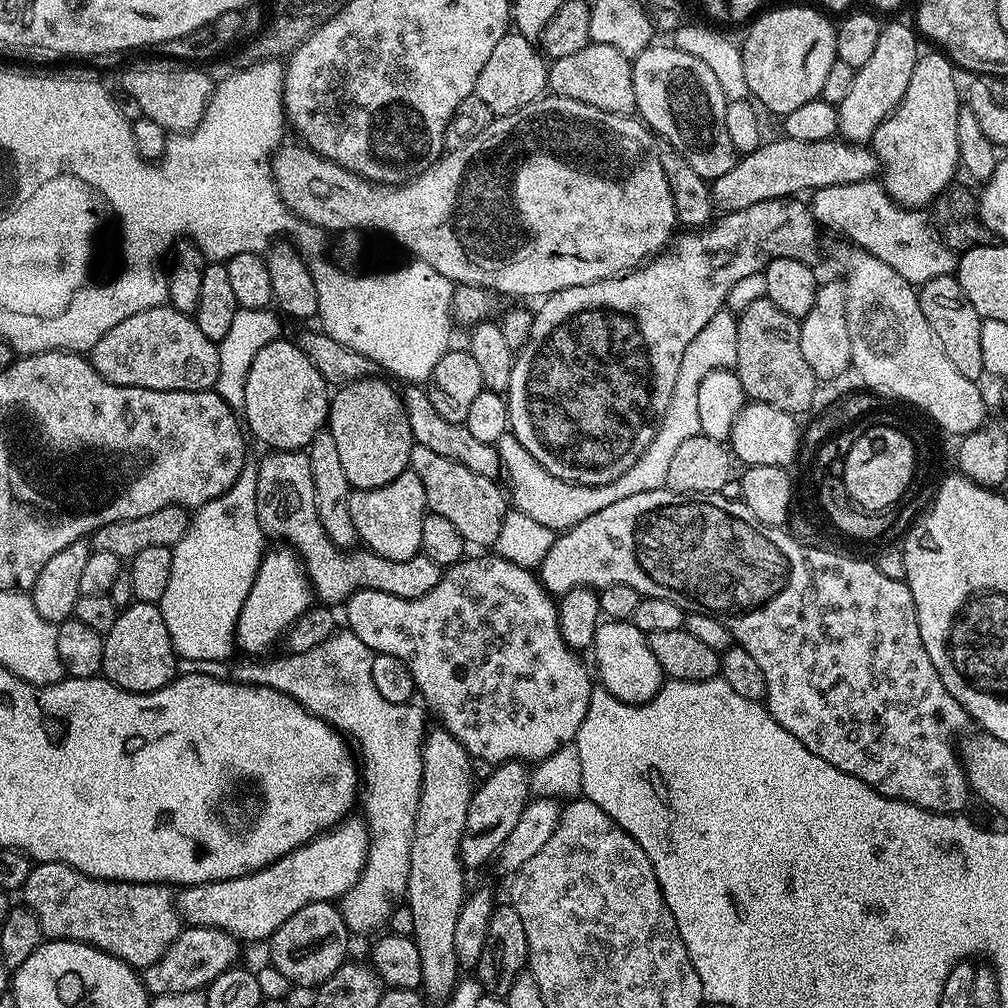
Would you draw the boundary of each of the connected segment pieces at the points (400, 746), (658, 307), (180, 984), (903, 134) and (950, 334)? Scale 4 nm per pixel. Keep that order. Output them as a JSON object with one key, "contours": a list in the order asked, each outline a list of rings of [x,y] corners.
{"contours":[[[[347,630],[335,631],[314,650],[284,654],[281,660],[240,659],[244,660],[238,661],[230,672],[236,683],[278,690],[331,724],[349,741],[355,744],[356,740],[362,765],[362,819],[368,826],[368,857],[358,882],[340,897],[338,907],[349,933],[379,933],[408,894],[410,846],[422,786],[422,758],[418,750],[423,748],[426,735],[425,709],[416,702],[399,704],[382,698],[374,687],[374,654],[370,646]]],[[[785,198],[783,200],[771,200],[770,202],[758,202],[758,206],[746,206],[746,210],[723,213],[719,218],[713,219],[703,228],[684,230],[669,243],[668,247],[658,256],[653,256],[639,268],[625,272],[623,276],[611,276],[608,280],[599,280],[586,286],[570,286],[561,292],[555,292],[553,296],[543,297],[540,309],[535,309],[533,325],[530,327],[530,336],[524,345],[513,355],[512,369],[510,370],[510,382],[506,399],[508,402],[508,426],[526,446],[530,458],[541,464],[554,478],[565,480],[571,484],[582,486],[602,486],[606,482],[614,482],[614,478],[622,478],[638,458],[650,446],[662,418],[666,414],[666,406],[670,406],[670,398],[674,394],[674,382],[678,382],[678,366],[682,366],[682,354],[686,354],[686,346],[694,339],[694,334],[714,318],[725,307],[730,286],[749,274],[763,272],[766,265],[774,258],[794,258],[804,264],[815,265],[816,255],[820,252],[821,229],[812,216],[811,207],[803,204],[800,198]]],[[[185,927],[168,947],[166,954],[162,954],[162,958],[158,958],[154,966],[143,969],[144,988],[152,998],[207,989],[208,985],[214,982],[214,978],[218,978],[218,974],[239,961],[236,959],[240,956],[240,948],[241,941],[228,932],[217,928]]],[[[925,51],[910,74],[910,86],[902,94],[902,102],[874,130],[870,147],[880,162],[882,183],[891,200],[903,208],[924,210],[948,189],[948,185],[957,179],[956,168],[961,167],[958,150],[958,110],[962,107],[962,88],[956,85],[957,69],[944,52]]],[[[955,275],[930,278],[930,282],[919,285],[918,295],[922,314],[926,314],[926,322],[930,322],[930,330],[938,334],[938,342],[942,342],[942,350],[946,350],[946,358],[954,365],[954,370],[973,382],[979,381],[985,375],[982,360],[981,335],[983,319],[970,306],[970,298],[956,281]]]]}

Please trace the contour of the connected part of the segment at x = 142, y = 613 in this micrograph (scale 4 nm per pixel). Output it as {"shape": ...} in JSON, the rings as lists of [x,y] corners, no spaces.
{"shape":[[[132,602],[128,609],[117,615],[114,626],[103,633],[104,666],[102,675],[112,684],[127,692],[153,692],[166,686],[178,675],[178,657],[170,630],[166,630],[166,618],[156,604]]]}

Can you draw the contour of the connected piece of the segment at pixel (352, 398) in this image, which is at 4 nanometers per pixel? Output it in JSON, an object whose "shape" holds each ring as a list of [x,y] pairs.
{"shape":[[[376,379],[346,384],[331,397],[328,406],[326,428],[338,446],[342,470],[346,470],[346,478],[353,489],[386,486],[386,482],[394,482],[398,474],[410,468],[408,459],[414,441],[401,393],[392,389],[387,379]]]}

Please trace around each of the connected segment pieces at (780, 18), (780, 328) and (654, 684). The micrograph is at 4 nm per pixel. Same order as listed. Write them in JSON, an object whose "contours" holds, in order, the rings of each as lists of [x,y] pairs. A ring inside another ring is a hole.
{"contours":[[[[805,6],[805,8],[774,8],[775,7],[759,13],[759,15],[747,25],[747,28],[749,27],[748,33],[745,34],[744,40],[742,39],[740,53],[742,54],[742,70],[746,70],[746,86],[748,87],[751,99],[755,101],[765,113],[767,113],[766,111],[773,112],[776,118],[783,118],[786,114],[790,114],[790,110],[795,110],[797,106],[803,106],[804,103],[819,97],[826,79],[826,73],[830,70],[830,66],[834,66],[834,62],[836,61],[836,30],[833,21],[828,21],[827,18],[829,19],[829,17],[825,15],[823,11],[811,6]]],[[[766,298],[750,302],[746,310],[738,314],[738,362],[736,377],[742,382],[742,390],[749,401],[778,406],[793,414],[801,414],[816,400],[818,381],[806,366],[800,345],[800,320],[778,310],[774,302]]],[[[604,620],[596,628],[590,655],[596,659],[594,672],[599,687],[605,688],[614,698],[627,704],[645,704],[660,692],[666,683],[658,658],[650,651],[648,638],[631,620]],[[600,675],[600,676],[599,676]]]]}

